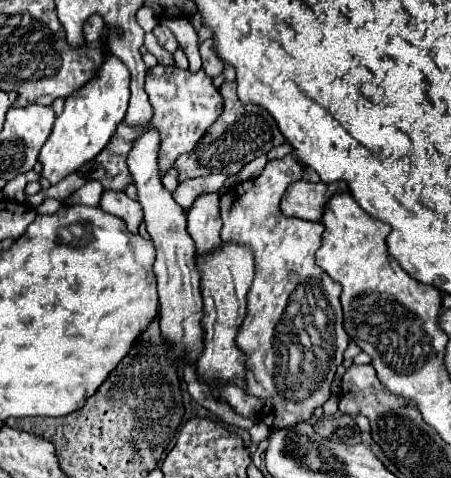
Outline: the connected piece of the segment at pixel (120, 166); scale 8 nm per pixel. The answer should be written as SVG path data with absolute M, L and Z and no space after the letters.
M120 124L108 146L96 156L92 164L84 166L82 170L90 170L92 166L96 166L96 170L90 174L92 180L100 180L104 190L124 190L132 182L132 176L126 166L126 156L134 136L134 130L130 130L126 124Z

